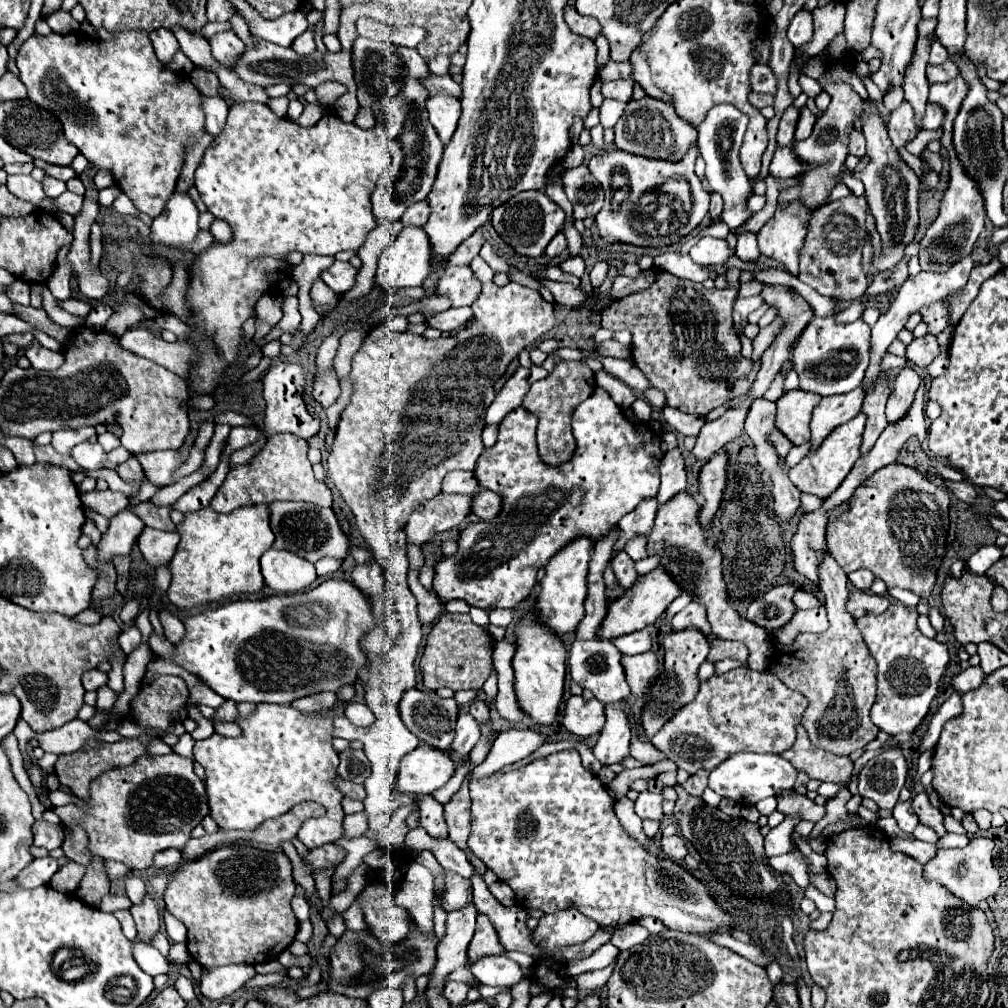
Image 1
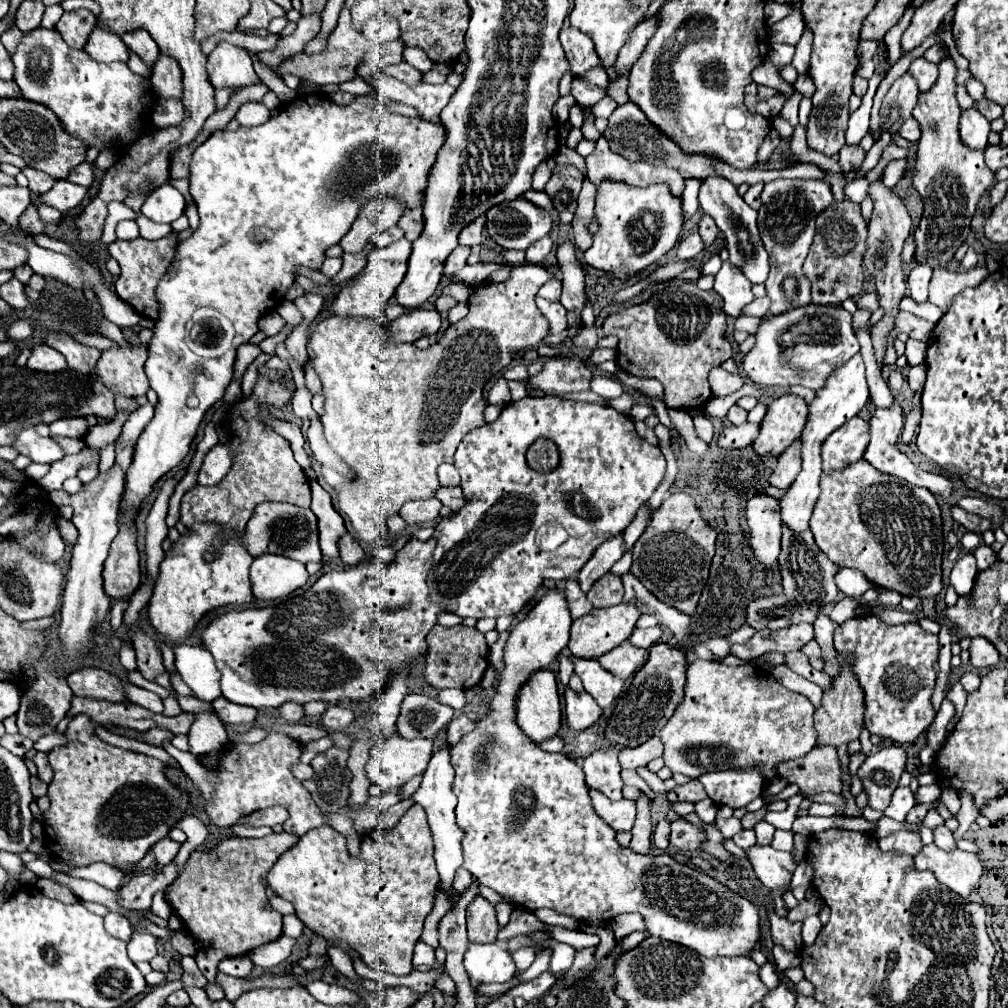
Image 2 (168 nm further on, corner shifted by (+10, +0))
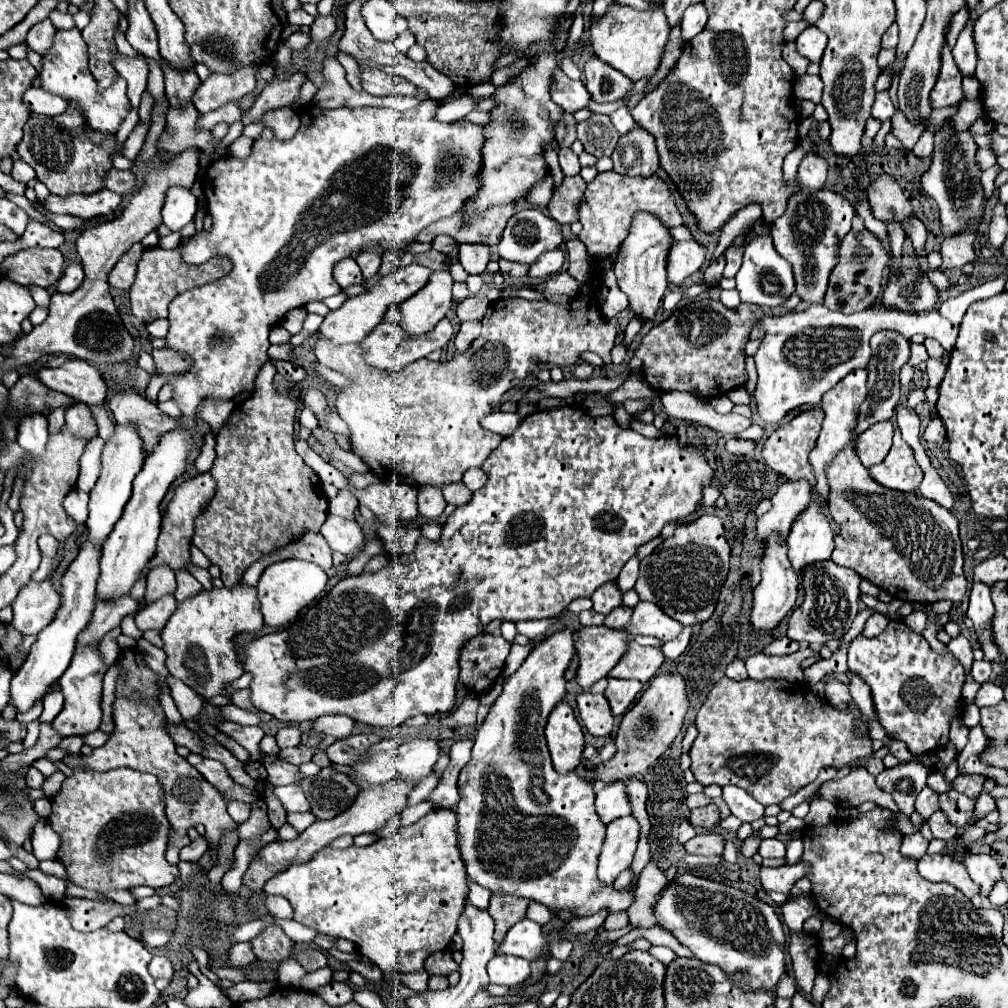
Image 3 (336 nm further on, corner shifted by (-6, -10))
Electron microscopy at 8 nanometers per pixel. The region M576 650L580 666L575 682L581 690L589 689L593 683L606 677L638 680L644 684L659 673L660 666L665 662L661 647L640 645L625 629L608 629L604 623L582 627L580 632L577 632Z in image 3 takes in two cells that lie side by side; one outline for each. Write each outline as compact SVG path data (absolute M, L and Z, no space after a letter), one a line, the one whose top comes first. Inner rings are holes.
M604 623L582 627L576 640L580 666L575 682L580 689L587 690L598 680L609 677L610 670L626 654L631 640L633 635L625 629L608 629Z
M631 640L626 654L610 670L609 677L623 680L638 680L641 684L649 682L659 673L665 662L661 647L644 646Z

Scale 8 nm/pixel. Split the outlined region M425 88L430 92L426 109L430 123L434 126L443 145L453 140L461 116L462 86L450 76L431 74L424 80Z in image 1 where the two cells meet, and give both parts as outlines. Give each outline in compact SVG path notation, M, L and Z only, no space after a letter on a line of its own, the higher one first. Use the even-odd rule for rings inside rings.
M431 74L424 80L425 88L430 95L449 95L454 99L462 98L462 86L451 79L450 76L436 76Z
M430 95L426 109L439 140L446 146L453 140L461 116L460 99L449 95Z

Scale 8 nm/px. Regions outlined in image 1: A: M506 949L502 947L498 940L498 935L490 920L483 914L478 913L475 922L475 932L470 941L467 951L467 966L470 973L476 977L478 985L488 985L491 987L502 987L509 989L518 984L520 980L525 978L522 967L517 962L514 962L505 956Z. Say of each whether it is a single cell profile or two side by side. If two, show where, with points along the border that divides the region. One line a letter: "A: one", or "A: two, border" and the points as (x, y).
A: two, border (504, 955), (486, 955), (468, 966)

